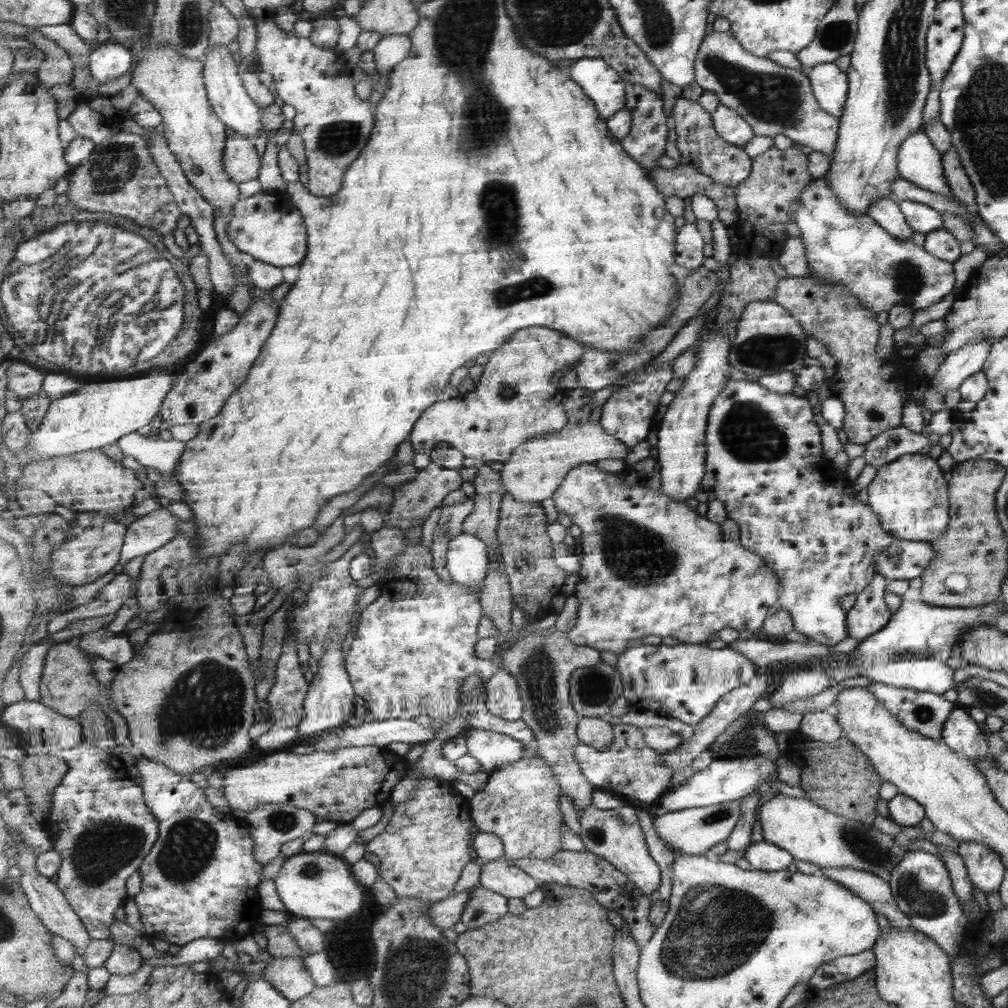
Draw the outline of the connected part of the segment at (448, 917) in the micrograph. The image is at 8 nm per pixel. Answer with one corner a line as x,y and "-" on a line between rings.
473,888
461,893
453,892
447,899
431,905
429,917
433,919
433,925
437,926
437,929
441,929
441,931
454,928
455,924
460,922
463,912
465,912
465,908
469,904
471,892
473,892

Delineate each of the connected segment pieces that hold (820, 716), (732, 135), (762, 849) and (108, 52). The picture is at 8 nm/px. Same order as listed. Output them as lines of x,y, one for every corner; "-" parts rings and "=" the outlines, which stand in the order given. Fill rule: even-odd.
830,710
803,713
797,730
809,739
824,743
833,742
843,736
836,715
=
721,104
712,114
717,132
731,144
745,147
756,137
754,128
731,108
=
765,840
753,842
746,850
746,860
752,868
765,872
785,870
793,859
784,848
=
115,42
97,45
90,59
92,77
103,86
129,74
135,67
135,53
129,47

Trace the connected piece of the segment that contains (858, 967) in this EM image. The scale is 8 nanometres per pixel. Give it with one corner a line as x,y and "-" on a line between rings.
863,950
853,956
839,956
817,967
807,981
808,986
822,989
858,977
865,969
874,966
873,950

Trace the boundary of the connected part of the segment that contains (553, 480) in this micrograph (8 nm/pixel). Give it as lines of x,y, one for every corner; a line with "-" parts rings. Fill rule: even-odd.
587,421
585,424
565,425
563,430
557,430
553,434
541,434
531,438
515,450
511,458
504,463
500,474
503,476
505,490
518,501
540,503
552,498
572,469
605,458
624,459
627,454
628,447
620,439
608,434
600,423

